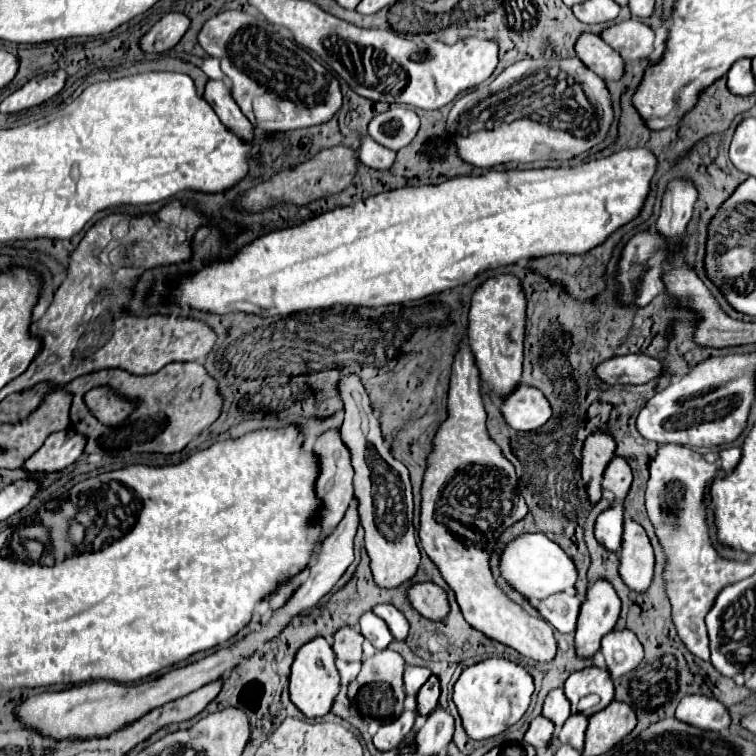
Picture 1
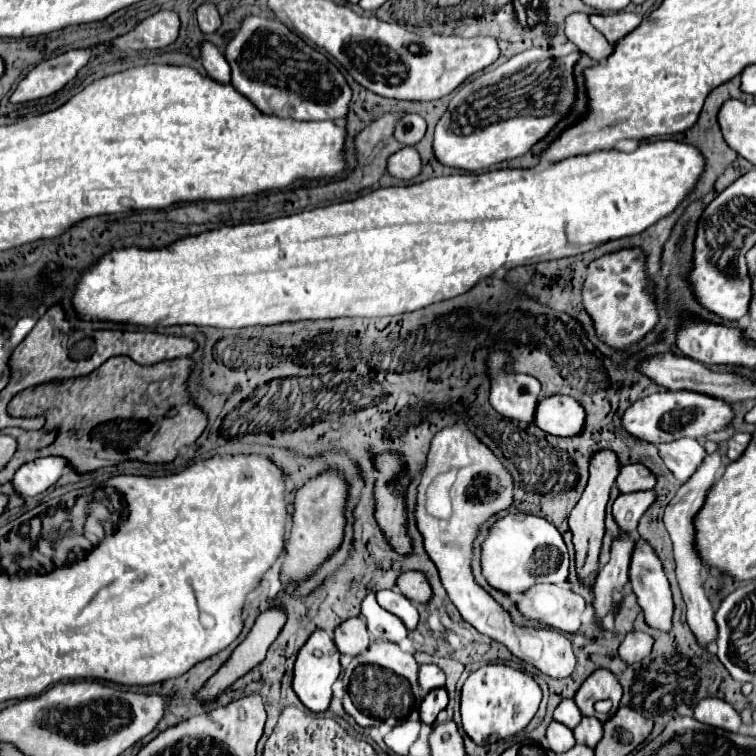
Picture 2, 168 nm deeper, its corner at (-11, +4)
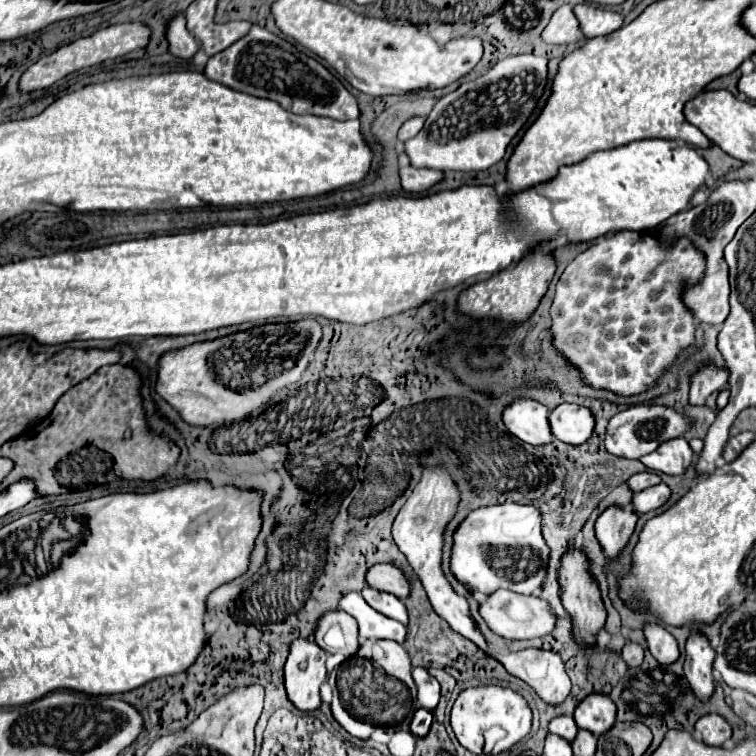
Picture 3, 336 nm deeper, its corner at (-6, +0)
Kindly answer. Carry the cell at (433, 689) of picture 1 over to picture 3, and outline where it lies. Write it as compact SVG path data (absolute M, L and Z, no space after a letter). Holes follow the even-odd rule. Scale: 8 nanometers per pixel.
M417 709L417 711L415 711L415 717L413 717L413 721L411 721L411 733L413 733L415 737L425 737L427 731L429 731L431 721L433 721L431 711L427 711L427 709Z

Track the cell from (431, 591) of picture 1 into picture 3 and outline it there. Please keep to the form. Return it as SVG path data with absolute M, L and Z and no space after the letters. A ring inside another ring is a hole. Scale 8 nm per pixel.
M377 563L371 565L365 573L365 581L369 587L375 587L379 591L387 591L393 593L399 599L405 599L409 595L409 583L403 577L403 573L389 565L389 563Z

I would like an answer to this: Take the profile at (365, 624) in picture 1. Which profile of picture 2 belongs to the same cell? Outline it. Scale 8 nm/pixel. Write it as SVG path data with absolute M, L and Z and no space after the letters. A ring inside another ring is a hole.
M374 593L364 599L364 603L362 603L362 615L366 617L368 631L370 631L374 637L380 637L380 639L384 639L384 641L398 643L398 641L402 641L402 639L406 637L406 633L408 633L408 629L404 627L404 623L402 623L396 615L388 613L386 609L382 609L382 607L378 605Z

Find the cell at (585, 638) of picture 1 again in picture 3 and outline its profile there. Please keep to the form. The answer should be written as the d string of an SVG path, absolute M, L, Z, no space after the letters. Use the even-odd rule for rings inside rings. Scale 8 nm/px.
M611 505L595 521L595 535L609 557L615 557L629 541L639 515L631 507Z

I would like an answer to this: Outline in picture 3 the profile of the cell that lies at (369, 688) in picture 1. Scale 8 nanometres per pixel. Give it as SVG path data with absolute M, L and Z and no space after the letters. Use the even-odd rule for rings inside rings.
M365 641L355 655L339 665L337 689L341 705L349 715L379 727L391 727L403 721L413 711L417 693L411 679L409 655L395 641Z

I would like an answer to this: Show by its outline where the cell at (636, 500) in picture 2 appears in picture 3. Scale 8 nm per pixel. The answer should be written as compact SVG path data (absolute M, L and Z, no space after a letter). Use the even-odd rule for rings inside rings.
M659 483L655 487L649 487L649 489L641 491L641 493L637 493L635 499L633 499L635 513L641 515L641 513L649 513L649 511L659 509L661 505L667 503L669 495L671 495L671 489L665 483Z

